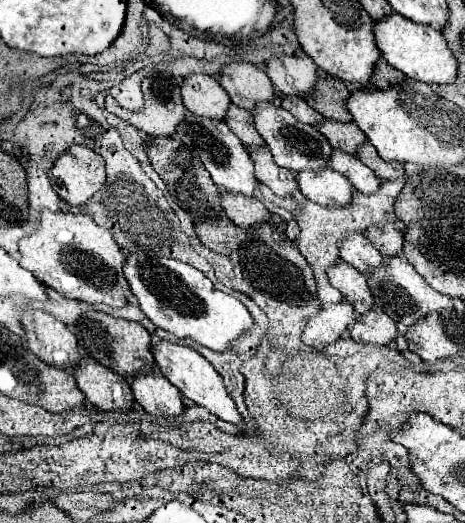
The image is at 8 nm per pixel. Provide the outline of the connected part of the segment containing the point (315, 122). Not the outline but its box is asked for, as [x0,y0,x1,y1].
[281,96,323,126]

